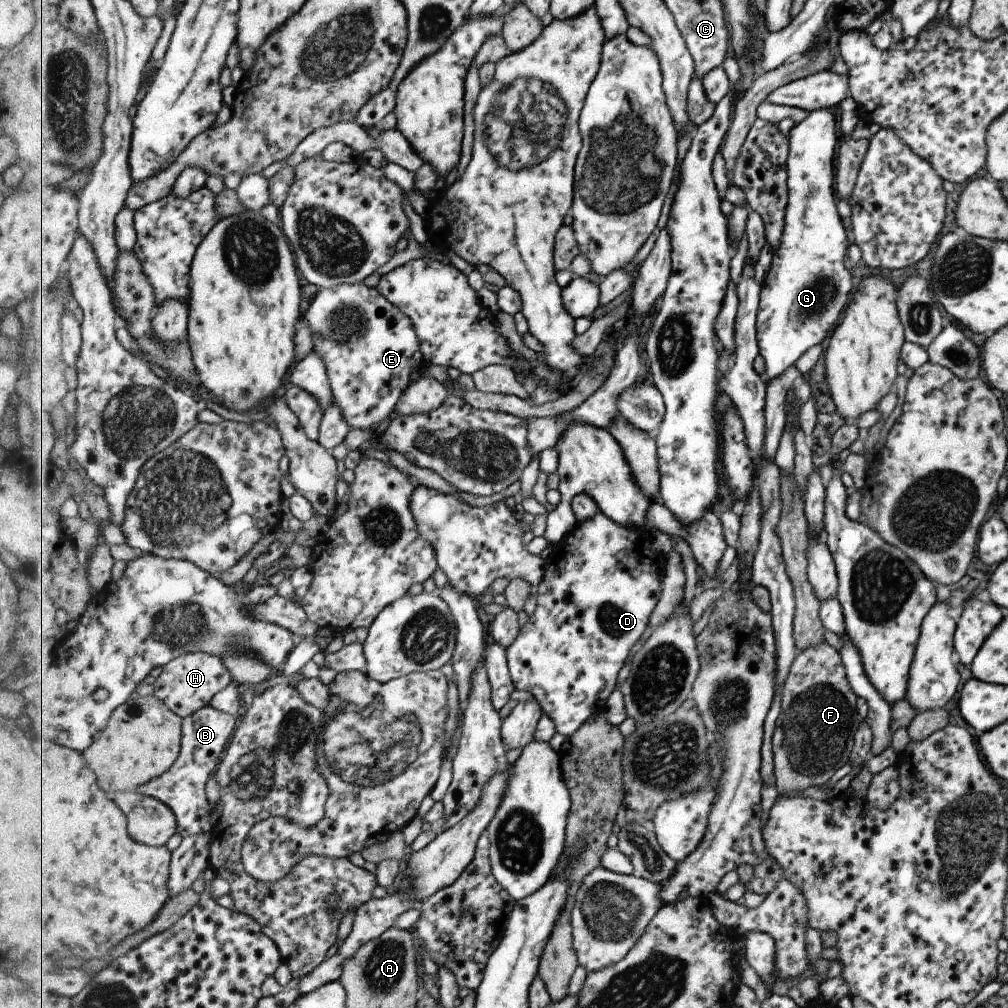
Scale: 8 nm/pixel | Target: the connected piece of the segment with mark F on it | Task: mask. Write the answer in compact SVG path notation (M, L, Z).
M819 642L800 650L785 683L782 710L773 738L779 792L825 784L847 762L861 720L855 714L855 694L835 648Z

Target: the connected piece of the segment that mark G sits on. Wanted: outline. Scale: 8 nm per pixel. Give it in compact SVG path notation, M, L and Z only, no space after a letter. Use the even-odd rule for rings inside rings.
M831 108L811 110L809 114L790 130L790 158L788 159L788 186L790 199L786 211L786 229L781 246L772 254L772 263L762 281L760 310L757 330L760 355L765 358L767 381L781 378L795 366L799 356L809 347L820 344L821 340L835 328L839 314L843 314L849 305L851 294L851 276L843 266L843 254L847 248L845 230L839 222L833 198L833 146L835 146L835 118L829 112Z

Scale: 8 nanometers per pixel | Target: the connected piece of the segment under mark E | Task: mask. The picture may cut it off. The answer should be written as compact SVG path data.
M346 283L331 289L319 289L304 318L313 330L314 352L323 358L327 366L332 394L339 408L343 408L345 420L351 424L351 428L376 431L377 426L383 424L391 416L391 412L396 411L403 392L412 382L411 376L415 370L413 366L425 363L418 332L411 318L383 297L377 287L369 288L362 283Z

